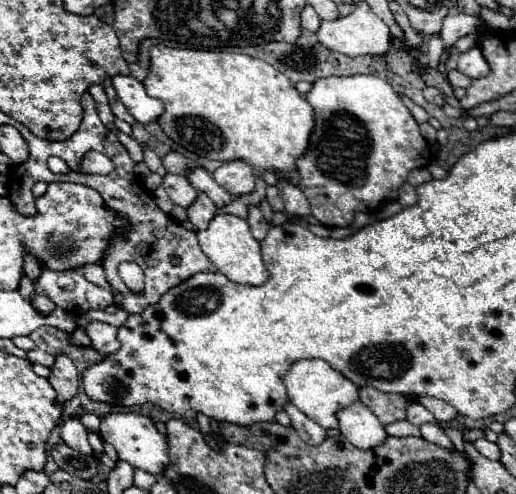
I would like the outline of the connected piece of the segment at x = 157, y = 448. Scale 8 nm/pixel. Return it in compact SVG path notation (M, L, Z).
M108 413L104 415L102 423L100 423L100 433L104 437L104 441L108 441L116 453L118 453L118 459L146 471L146 473L152 473L152 475L160 475L164 473L166 465L170 463L170 457L168 457L168 437L162 435L154 421L148 417L148 415L142 415L142 413Z

